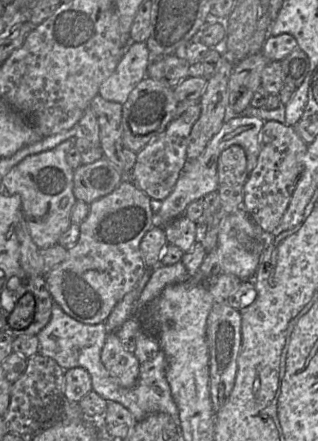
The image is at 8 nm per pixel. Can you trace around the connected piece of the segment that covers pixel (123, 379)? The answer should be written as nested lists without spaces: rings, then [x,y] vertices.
[[[116,332],[108,333],[101,351],[101,361],[111,376],[123,388],[132,388],[139,377],[140,362],[128,352]]]

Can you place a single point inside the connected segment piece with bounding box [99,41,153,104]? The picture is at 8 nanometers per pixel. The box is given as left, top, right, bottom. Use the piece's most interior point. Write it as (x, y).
(132, 68)

